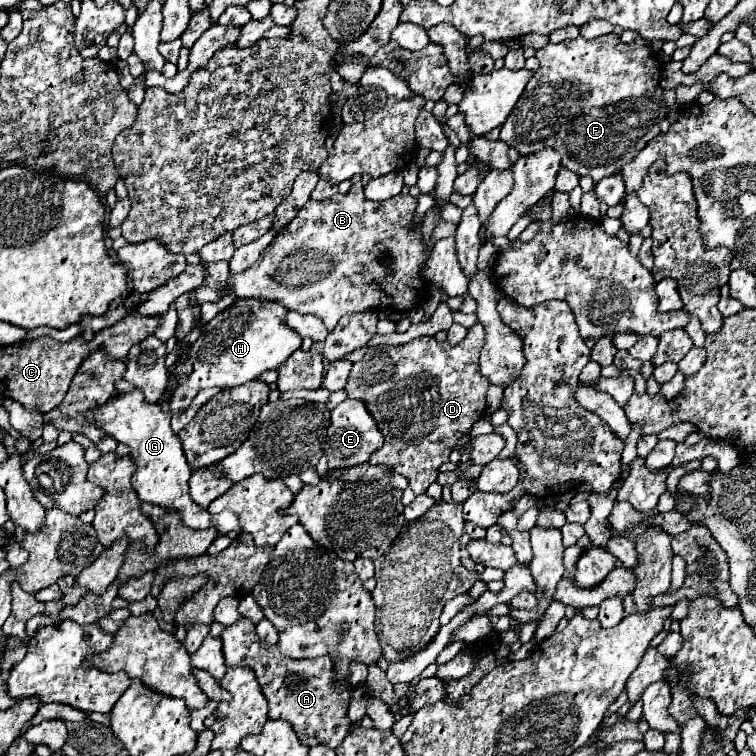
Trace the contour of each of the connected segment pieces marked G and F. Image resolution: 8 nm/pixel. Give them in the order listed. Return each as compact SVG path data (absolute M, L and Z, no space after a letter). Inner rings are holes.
M138 389L130 395L120 393L118 399L108 401L104 407L92 411L88 419L100 425L110 437L124 443L130 449L130 455L134 455L136 473L132 475L132 487L138 493L140 501L178 511L182 515L182 523L192 529L214 527L220 535L228 535L230 531L240 531L238 517L232 511L222 511L218 515L212 515L192 501L188 493L188 479L192 475L192 469L186 463L180 439L170 429L170 415L162 413L158 405L146 403L144 395Z
M616 33L600 35L596 39L584 39L578 35L576 39L558 45L548 43L536 51L536 59L540 61L540 69L528 81L514 111L500 127L500 139L508 147L516 147L522 157L550 147L562 155L564 169L578 175L590 175L594 183L598 183L600 179L618 173L654 135L660 133L660 121L668 107L664 105L662 89L658 87L658 63L646 49L644 39L626 45Z

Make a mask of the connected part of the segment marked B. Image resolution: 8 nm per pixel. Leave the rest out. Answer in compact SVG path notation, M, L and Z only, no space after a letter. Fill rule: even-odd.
M354 183L346 193L336 193L324 201L308 201L292 223L276 235L276 239L264 249L260 259L242 273L230 273L224 287L208 287L200 285L190 291L190 303L202 305L206 301L216 303L228 291L234 291L236 297L260 297L274 299L284 303L284 307L294 309L298 313L316 315L322 319L328 331L332 331L342 315L360 313L366 309L398 309L410 311L412 307L422 303L422 295L426 291L426 283L422 281L422 265L428 259L424 255L426 245L420 241L420 229L414 235L406 235L406 223L414 215L416 199L412 195L396 195L386 201L368 201L362 191L362 183ZM378 255L390 255L390 271L382 267Z

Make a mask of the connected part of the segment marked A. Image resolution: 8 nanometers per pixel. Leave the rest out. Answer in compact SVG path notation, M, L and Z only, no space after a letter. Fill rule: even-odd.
M242 617L226 627L220 635L224 659L228 667L250 667L268 699L268 719L282 719L292 725L298 739L312 745L328 745L336 749L350 731L348 705L354 687L348 681L334 683L336 667L330 657L318 659L288 659L280 655L276 645L268 645L256 635L256 625Z

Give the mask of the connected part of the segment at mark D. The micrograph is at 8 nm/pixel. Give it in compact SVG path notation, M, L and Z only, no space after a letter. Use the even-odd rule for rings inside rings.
M476 323L468 329L468 335L462 343L450 347L446 341L440 343L434 337L418 337L406 345L388 347L378 345L372 347L358 363L354 363L350 371L350 379L346 385L348 397L362 399L372 413L372 417L378 423L378 429L382 431L386 443L400 447L400 457L370 457L370 465L390 465L400 475L404 475L410 483L410 489L420 495L428 489L430 483L438 477L438 467L448 461L450 451L456 447L456 443L462 439L462 435L468 435L472 425L484 415L486 409L486 391L490 387L490 381L480 375L478 367L478 355L484 345L486 331L482 323Z

